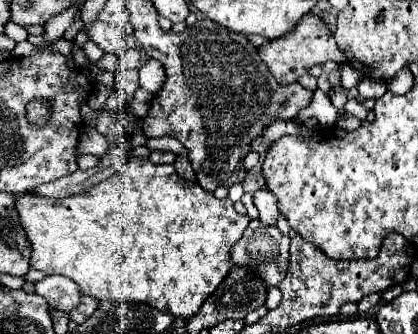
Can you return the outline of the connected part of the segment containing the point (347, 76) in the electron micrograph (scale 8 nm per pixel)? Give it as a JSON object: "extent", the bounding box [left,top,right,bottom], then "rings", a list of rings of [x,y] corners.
{"extent":[341,65,361,91],"rings":[[[345,65],[343,73],[341,73],[341,87],[345,91],[349,91],[351,87],[357,87],[359,83],[361,83],[361,75],[351,65]]]}

